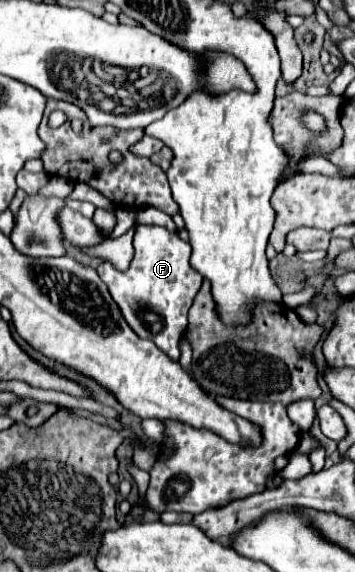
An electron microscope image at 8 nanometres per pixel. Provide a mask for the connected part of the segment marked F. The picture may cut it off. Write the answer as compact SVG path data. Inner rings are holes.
M140 225L134 235L134 259L126 271L118 271L110 261L98 265L100 279L108 285L126 323L142 339L150 339L172 361L178 361L178 341L188 325L188 309L204 277L190 267L190 245L158 225Z

